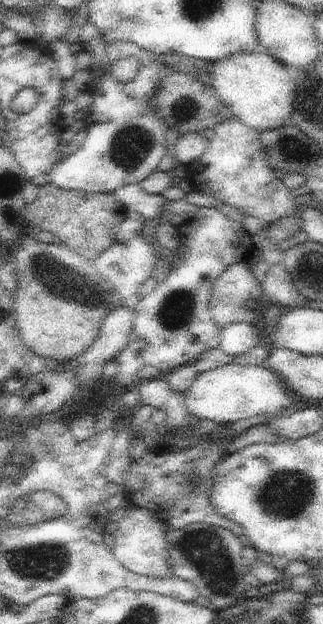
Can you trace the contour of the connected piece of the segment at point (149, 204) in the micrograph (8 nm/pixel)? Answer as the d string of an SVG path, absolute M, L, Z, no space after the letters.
M126 184L122 188L116 188L112 194L128 212L140 214L146 222L156 220L158 214L162 214L168 204L168 200L162 194L148 194L136 184Z

